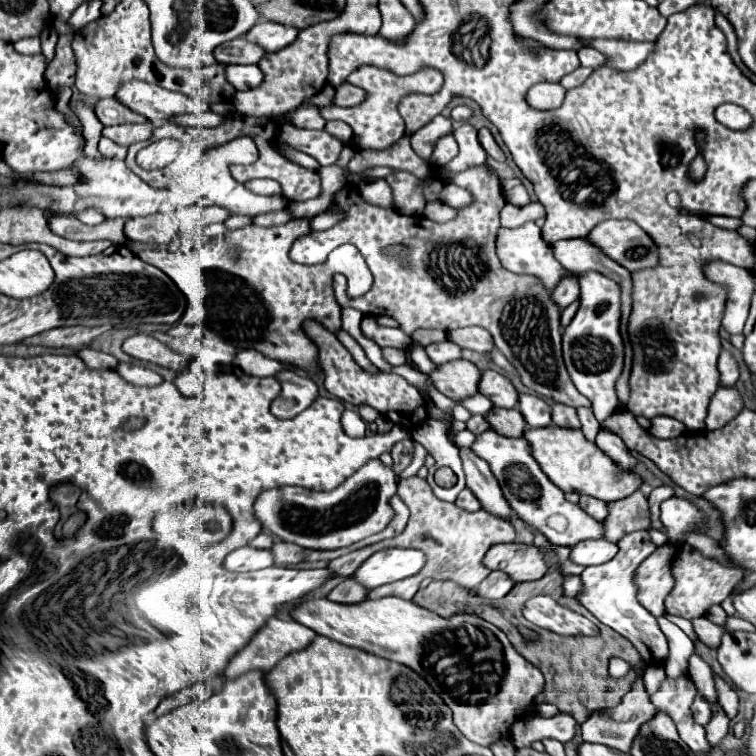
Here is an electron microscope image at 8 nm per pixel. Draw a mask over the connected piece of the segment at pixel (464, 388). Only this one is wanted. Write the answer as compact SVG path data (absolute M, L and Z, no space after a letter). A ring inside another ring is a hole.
M465 358L447 362L443 366L437 366L437 370L429 372L429 378L433 380L435 388L455 402L477 394L479 376L481 370Z

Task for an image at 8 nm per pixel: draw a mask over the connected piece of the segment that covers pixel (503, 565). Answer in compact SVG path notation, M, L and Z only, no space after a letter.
M495 544L483 558L483 564L489 570L507 572L513 582L539 580L547 572L545 556L537 546L527 544Z

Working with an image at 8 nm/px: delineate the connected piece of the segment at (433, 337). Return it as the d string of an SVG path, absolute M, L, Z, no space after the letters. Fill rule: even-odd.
M417 329L411 334L412 340L422 346L427 346L435 342L441 342L447 339L445 332L435 329Z

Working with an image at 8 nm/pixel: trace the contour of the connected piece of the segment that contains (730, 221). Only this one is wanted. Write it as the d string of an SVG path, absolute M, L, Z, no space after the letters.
M711 216L709 218L715 226L719 228L727 228L727 230L737 230L737 226L741 226L739 218L731 218L731 216Z

